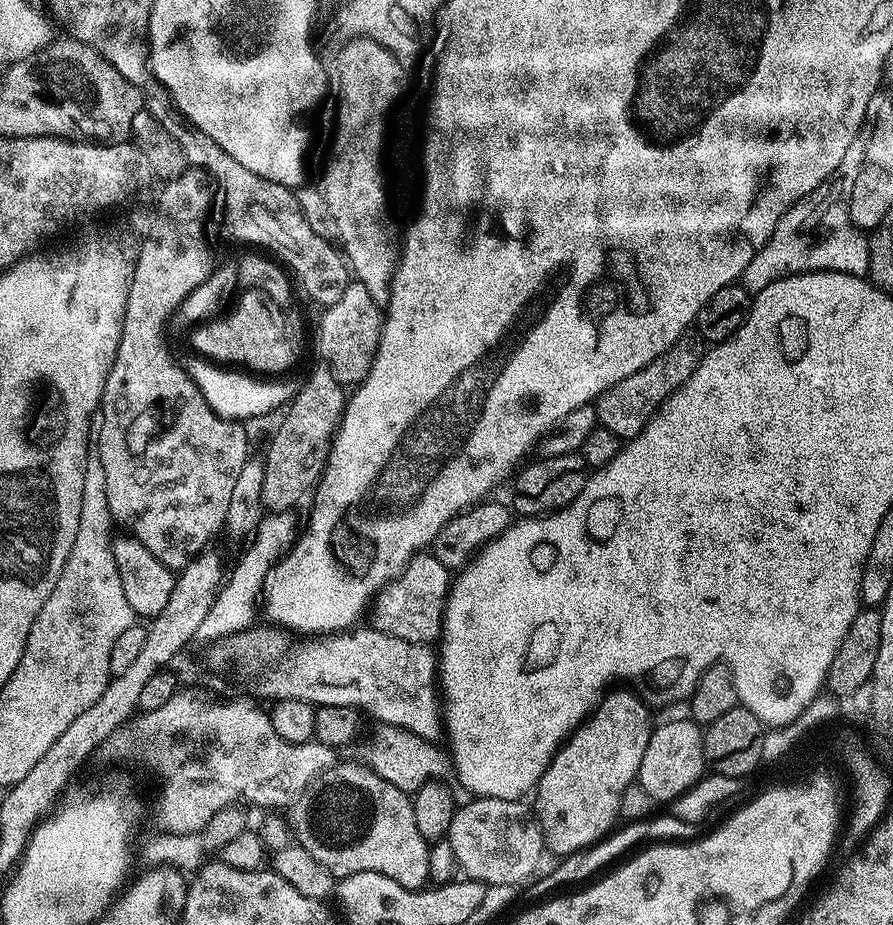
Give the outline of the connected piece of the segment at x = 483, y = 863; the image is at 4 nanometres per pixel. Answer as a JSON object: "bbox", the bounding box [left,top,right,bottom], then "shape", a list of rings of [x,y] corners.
{"bbox":[446,796,546,885],"shape":[[[482,796],[469,805],[457,807],[446,837],[454,846],[454,858],[459,871],[467,879],[484,885],[522,885],[524,879],[540,864],[546,845],[533,809],[520,800],[503,800]]]}

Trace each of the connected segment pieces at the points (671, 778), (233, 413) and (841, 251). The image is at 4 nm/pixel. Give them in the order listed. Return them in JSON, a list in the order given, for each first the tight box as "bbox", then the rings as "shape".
[{"bbox":[638,718,706,802],"shape":[[[691,718],[685,720],[668,720],[665,724],[657,723],[652,730],[652,737],[646,746],[646,754],[642,754],[642,766],[638,783],[642,790],[649,795],[654,802],[671,802],[679,798],[683,792],[690,790],[701,777],[705,775],[706,765],[704,762],[704,734],[701,725]]]},{"bbox":[187,364,303,422],"shape":[[[204,364],[189,366],[187,369],[188,378],[195,383],[197,393],[203,397],[205,404],[210,406],[212,412],[225,420],[248,422],[248,419],[252,417],[264,416],[280,407],[283,409],[288,403],[291,403],[303,384],[303,379],[298,376],[296,378],[289,375],[286,378],[289,380],[284,381],[284,378],[276,378],[273,379],[276,381],[268,382],[266,380],[269,379],[259,378],[242,370]]]},{"bbox":[742,143,870,294],"shape":[[[863,143],[853,144],[849,156],[838,166],[838,174],[833,174],[808,195],[809,198],[814,198],[814,194],[818,196],[822,206],[806,206],[803,198],[797,199],[796,205],[778,222],[770,242],[754,256],[750,266],[746,266],[742,283],[749,294],[766,290],[770,282],[799,276],[802,272],[841,272],[867,277],[870,266],[868,236],[852,223],[848,209],[848,199],[864,158],[864,149]]]}]

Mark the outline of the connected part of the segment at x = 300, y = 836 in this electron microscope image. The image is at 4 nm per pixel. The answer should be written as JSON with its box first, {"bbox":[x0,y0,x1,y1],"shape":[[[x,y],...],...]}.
{"bbox":[290,763,429,889],"shape":[[[337,763],[335,768],[319,777],[318,783],[307,793],[307,800],[308,808],[290,816],[295,843],[304,847],[317,862],[322,862],[322,866],[326,866],[326,870],[330,870],[333,876],[343,878],[360,871],[373,871],[392,878],[406,888],[423,889],[429,883],[429,841],[418,834],[411,795],[384,781],[371,767]]]}

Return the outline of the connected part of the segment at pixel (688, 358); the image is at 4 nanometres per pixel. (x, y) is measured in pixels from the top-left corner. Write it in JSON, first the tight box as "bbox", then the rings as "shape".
{"bbox":[594,335,705,441],"shape":[[[681,335],[669,352],[662,353],[654,362],[630,374],[630,378],[618,382],[600,395],[594,404],[599,427],[610,430],[615,436],[620,437],[621,441],[632,440],[651,422],[656,411],[687,382],[690,374],[694,374],[705,351],[705,341],[701,340],[699,335]]]}

